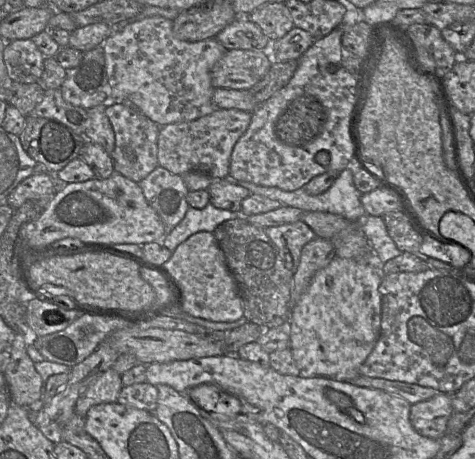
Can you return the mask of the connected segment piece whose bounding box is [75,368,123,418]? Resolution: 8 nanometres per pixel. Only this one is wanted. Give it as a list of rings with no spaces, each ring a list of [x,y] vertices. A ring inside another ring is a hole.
[[[113,368],[103,372],[78,398],[76,414],[85,418],[88,410],[95,405],[116,403],[122,387],[121,375]]]

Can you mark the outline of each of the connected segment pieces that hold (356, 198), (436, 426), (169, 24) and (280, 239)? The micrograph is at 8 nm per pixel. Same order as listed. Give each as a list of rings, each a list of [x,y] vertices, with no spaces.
[[[346,168],[342,170],[338,174],[338,177],[335,179],[334,183],[330,186],[330,188],[318,195],[308,194],[303,188],[294,191],[285,191],[277,187],[261,186],[251,182],[237,181],[232,178],[230,178],[229,180],[234,181],[237,184],[247,188],[251,192],[251,194],[259,194],[270,199],[280,201],[282,206],[295,207],[301,209],[304,212],[328,212],[331,214],[342,216],[350,221],[362,221],[365,215],[368,214],[366,214],[366,211],[361,203],[362,193],[359,192],[359,190],[355,187],[353,176],[354,173],[351,169]]]
[[[438,393],[411,405],[410,422],[420,435],[440,440],[445,434],[451,410],[451,395]]]
[[[152,16],[131,23],[121,31],[113,31],[104,41],[103,50],[110,87],[110,97],[105,101],[105,106],[114,103],[127,104],[159,126],[192,121],[217,108],[213,102],[215,88],[211,82],[211,71],[227,50],[215,37],[196,42],[183,41],[173,33],[173,20]]]
[[[301,220],[267,227],[265,233],[278,248],[286,267],[294,272],[299,264],[302,248],[317,237],[311,227]]]

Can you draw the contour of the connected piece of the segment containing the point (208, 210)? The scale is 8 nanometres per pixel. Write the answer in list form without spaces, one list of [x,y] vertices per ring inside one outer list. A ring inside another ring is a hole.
[[[210,202],[202,209],[189,206],[184,218],[174,228],[167,231],[162,239],[162,245],[173,252],[179,244],[191,235],[200,231],[214,232],[216,227],[224,221],[241,216],[243,216],[241,210],[233,212],[216,208]]]

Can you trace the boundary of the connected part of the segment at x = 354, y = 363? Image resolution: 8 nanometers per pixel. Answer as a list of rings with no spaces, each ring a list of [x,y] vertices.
[[[374,253],[372,261],[336,256],[314,275],[289,317],[289,348],[302,376],[351,382],[360,375],[359,368],[373,350],[381,332],[381,280],[382,273],[376,265]]]

